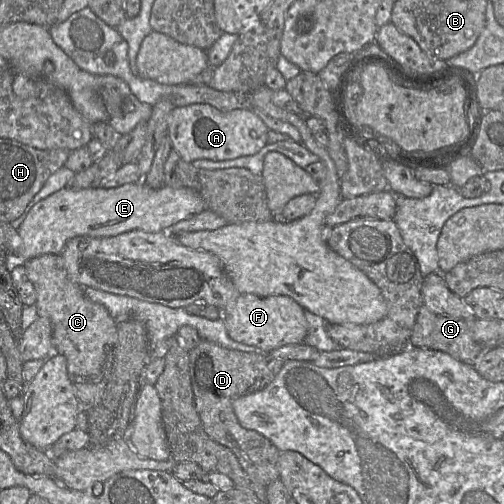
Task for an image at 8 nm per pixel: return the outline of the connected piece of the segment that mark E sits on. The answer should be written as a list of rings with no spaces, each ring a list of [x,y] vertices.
[[[144,181],[117,188],[61,189],[38,202],[18,231],[16,256],[20,261],[53,254],[60,255],[68,240],[76,236],[113,237],[131,230],[170,231],[176,223],[206,210],[201,195],[192,188],[148,187]]]

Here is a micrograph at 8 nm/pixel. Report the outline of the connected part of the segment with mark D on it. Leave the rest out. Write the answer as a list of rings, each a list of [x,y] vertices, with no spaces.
[[[200,340],[190,351],[189,360],[195,408],[205,432],[213,440],[229,448],[252,479],[263,486],[269,486],[279,478],[280,451],[257,431],[240,425],[233,410],[233,401],[264,389],[275,379],[286,361],[273,358],[269,353],[227,349],[207,340]]]

